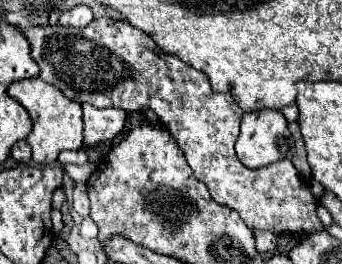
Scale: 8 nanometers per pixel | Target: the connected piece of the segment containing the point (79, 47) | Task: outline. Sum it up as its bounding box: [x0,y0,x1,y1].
[25,17,323,235]

